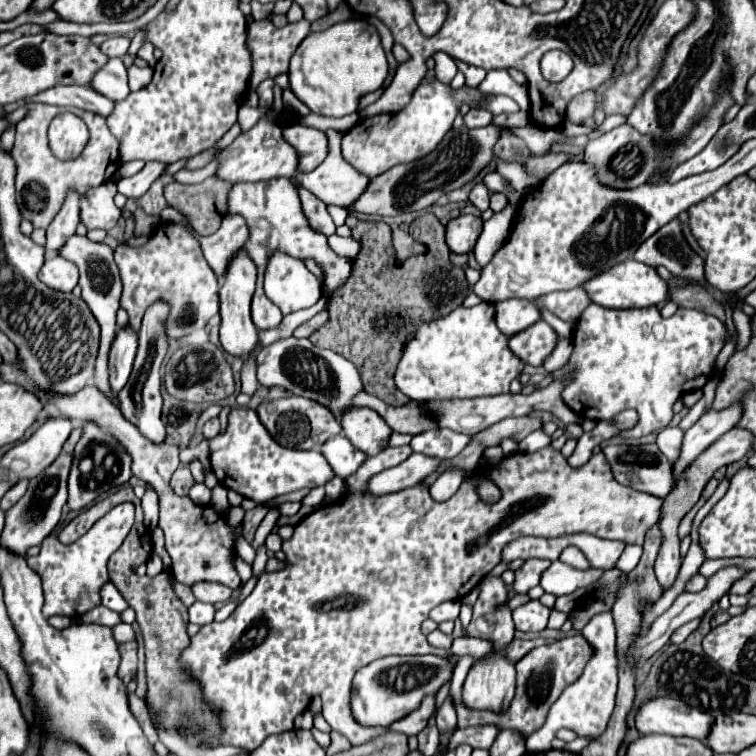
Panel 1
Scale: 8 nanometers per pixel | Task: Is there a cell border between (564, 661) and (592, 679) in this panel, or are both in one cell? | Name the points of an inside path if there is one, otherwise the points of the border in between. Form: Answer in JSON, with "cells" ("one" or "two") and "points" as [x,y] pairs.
{"cells":"two","points":[[548,716],[552,705],[560,698],[566,687],[575,683],[583,675],[586,665],[595,656],[595,647],[588,643],[588,640],[581,632]]}

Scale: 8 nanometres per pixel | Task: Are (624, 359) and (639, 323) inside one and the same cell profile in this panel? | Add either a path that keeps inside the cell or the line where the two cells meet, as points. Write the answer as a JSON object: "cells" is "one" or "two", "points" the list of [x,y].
{"cells":"one","points":[[626,360]]}

